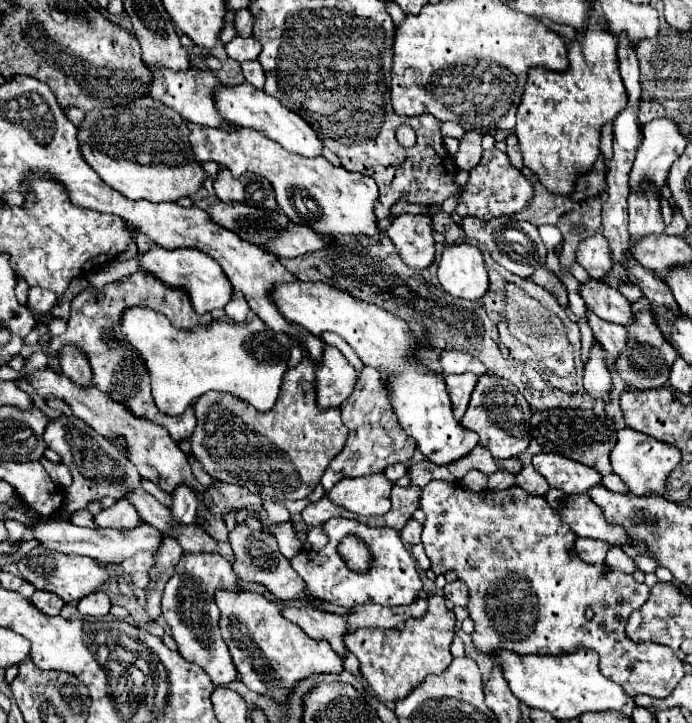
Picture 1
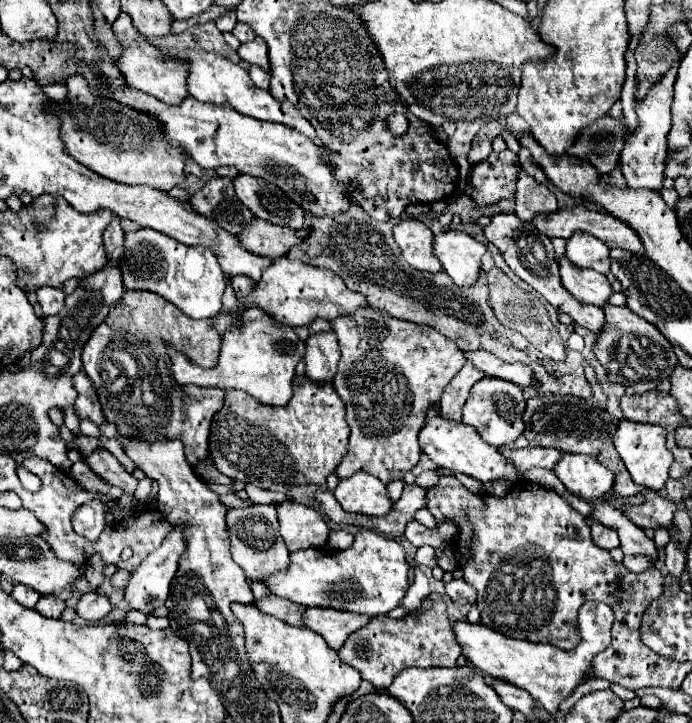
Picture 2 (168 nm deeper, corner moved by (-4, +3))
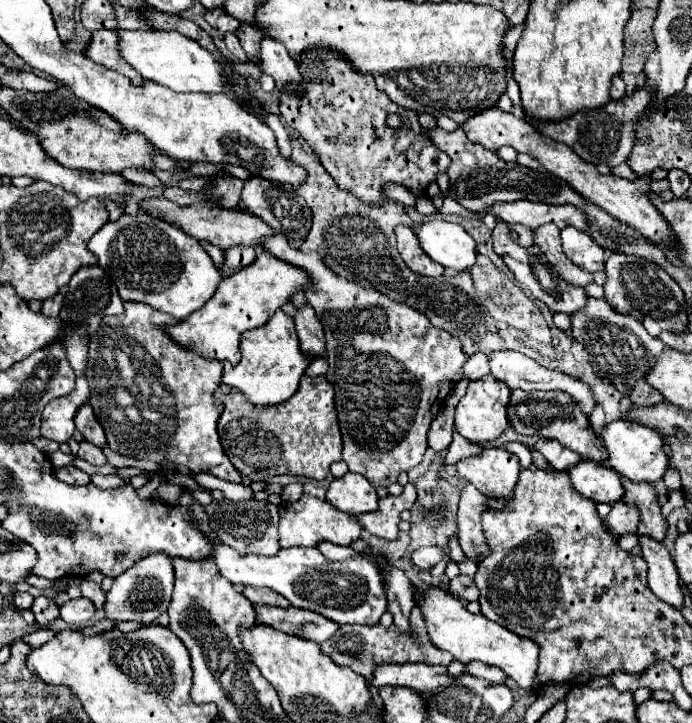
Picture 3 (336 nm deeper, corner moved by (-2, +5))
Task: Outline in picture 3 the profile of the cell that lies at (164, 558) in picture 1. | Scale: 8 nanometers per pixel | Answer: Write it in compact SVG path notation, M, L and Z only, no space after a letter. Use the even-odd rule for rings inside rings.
M152 552L114 580L114 586L106 594L106 602L104 602L106 616L116 622L134 620L142 624L154 624L160 612L164 612L170 604L172 586L174 586L172 560L164 552Z

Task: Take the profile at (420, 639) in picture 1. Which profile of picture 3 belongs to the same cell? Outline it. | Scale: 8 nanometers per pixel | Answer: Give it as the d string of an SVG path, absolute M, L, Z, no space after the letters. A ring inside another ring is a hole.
M414 606L412 616L410 616L410 624L416 630L418 638L404 634L396 624L392 624L390 628L384 628L382 624L374 624L374 626L364 626L364 624L352 624L352 626L340 626L336 630L336 634L328 640L322 642L322 650L324 654L328 654L336 664L340 666L350 666L352 670L356 670L358 674L362 674L368 682L374 678L374 670L380 664L406 664L406 662L424 662L424 664L442 664L448 666L452 662L452 654L436 648L432 644L432 640L428 638L426 632L426 620L422 616L422 608Z

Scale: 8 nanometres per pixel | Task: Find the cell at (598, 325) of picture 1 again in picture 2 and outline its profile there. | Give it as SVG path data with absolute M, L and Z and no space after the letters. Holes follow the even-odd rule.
M496 214L496 216L492 216L492 222L484 228L484 236L488 238L488 242L492 242L500 250L502 258L514 270L514 274L520 280L524 280L528 286L532 286L538 294L542 294L558 312L568 314L576 324L580 324L592 332L600 332L604 328L602 308L594 308L592 304L582 304L582 302L574 300L574 296L570 296L570 292L566 292L566 288L562 288L552 242L550 242L550 238L542 236L530 222L522 222L516 214Z

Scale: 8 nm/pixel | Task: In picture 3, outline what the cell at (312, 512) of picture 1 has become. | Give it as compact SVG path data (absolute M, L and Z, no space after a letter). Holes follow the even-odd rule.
M408 482L400 496L386 496L386 498L382 498L376 512L360 514L360 516L356 516L356 520L370 534L386 538L386 540L396 540L398 532L400 532L398 530L400 514L404 510L412 510L414 502L416 502L416 488L414 488L414 484Z

